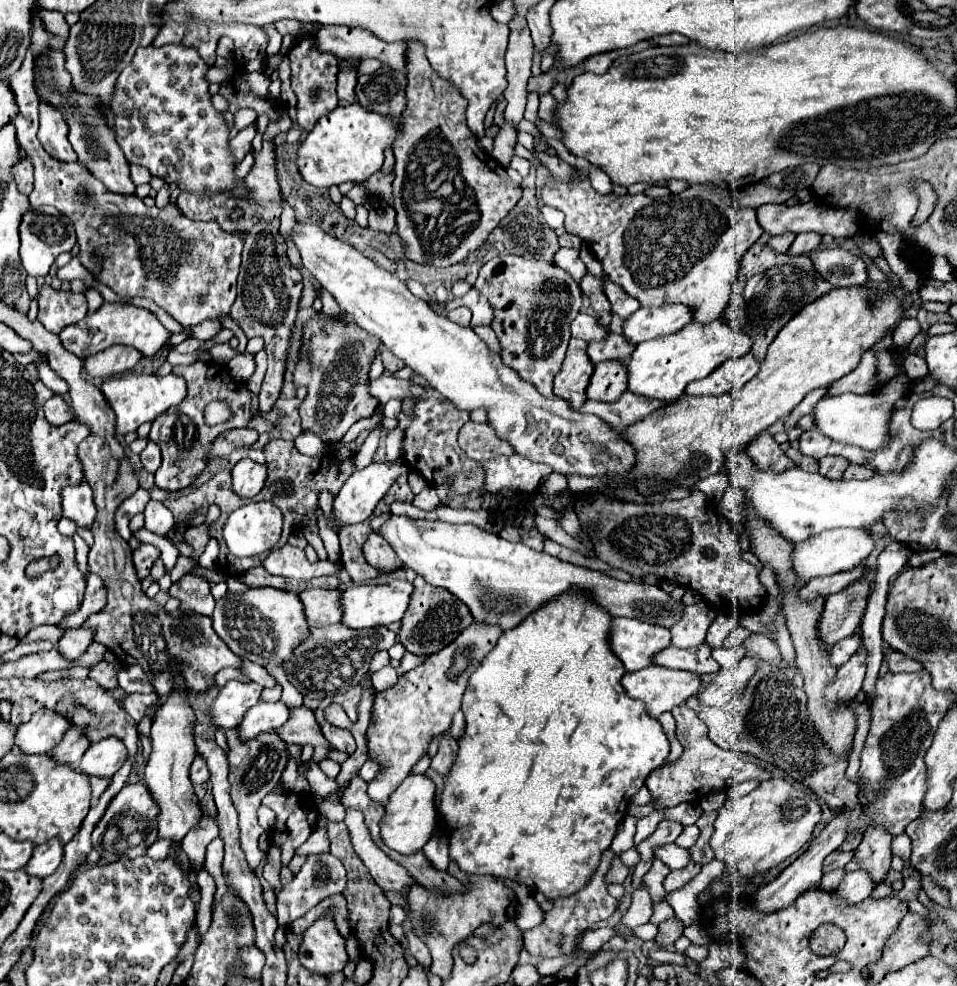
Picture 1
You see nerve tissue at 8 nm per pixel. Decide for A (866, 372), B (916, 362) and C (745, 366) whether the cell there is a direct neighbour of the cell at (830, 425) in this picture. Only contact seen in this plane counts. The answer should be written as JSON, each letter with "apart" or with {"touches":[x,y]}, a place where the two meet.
{"A":{"touches":[851,392]},"B":{"touches":[906,375]},"C":"apart"}

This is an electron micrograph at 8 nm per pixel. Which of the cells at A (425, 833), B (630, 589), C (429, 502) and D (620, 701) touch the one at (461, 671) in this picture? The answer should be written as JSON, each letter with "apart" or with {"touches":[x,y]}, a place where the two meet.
{"A":{"touches":[396,788]},"B":{"touches":[489,625]},"C":"apart","D":{"touches":[477,668]}}

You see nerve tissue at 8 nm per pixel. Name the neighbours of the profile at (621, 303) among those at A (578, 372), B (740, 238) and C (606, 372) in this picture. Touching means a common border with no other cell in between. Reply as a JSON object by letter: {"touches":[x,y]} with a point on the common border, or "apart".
{"A":"apart","B":{"touches":[625,291]},"C":"apart"}

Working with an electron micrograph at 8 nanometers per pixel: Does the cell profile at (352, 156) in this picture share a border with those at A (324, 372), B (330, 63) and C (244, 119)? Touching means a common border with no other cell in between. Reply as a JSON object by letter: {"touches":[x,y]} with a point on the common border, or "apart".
{"A":"apart","B":{"touches":[322,115]},"C":"apart"}

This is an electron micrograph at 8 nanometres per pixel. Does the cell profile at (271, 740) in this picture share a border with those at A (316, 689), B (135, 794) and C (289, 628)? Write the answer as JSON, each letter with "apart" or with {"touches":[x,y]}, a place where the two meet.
{"A":"apart","B":"apart","C":"apart"}

